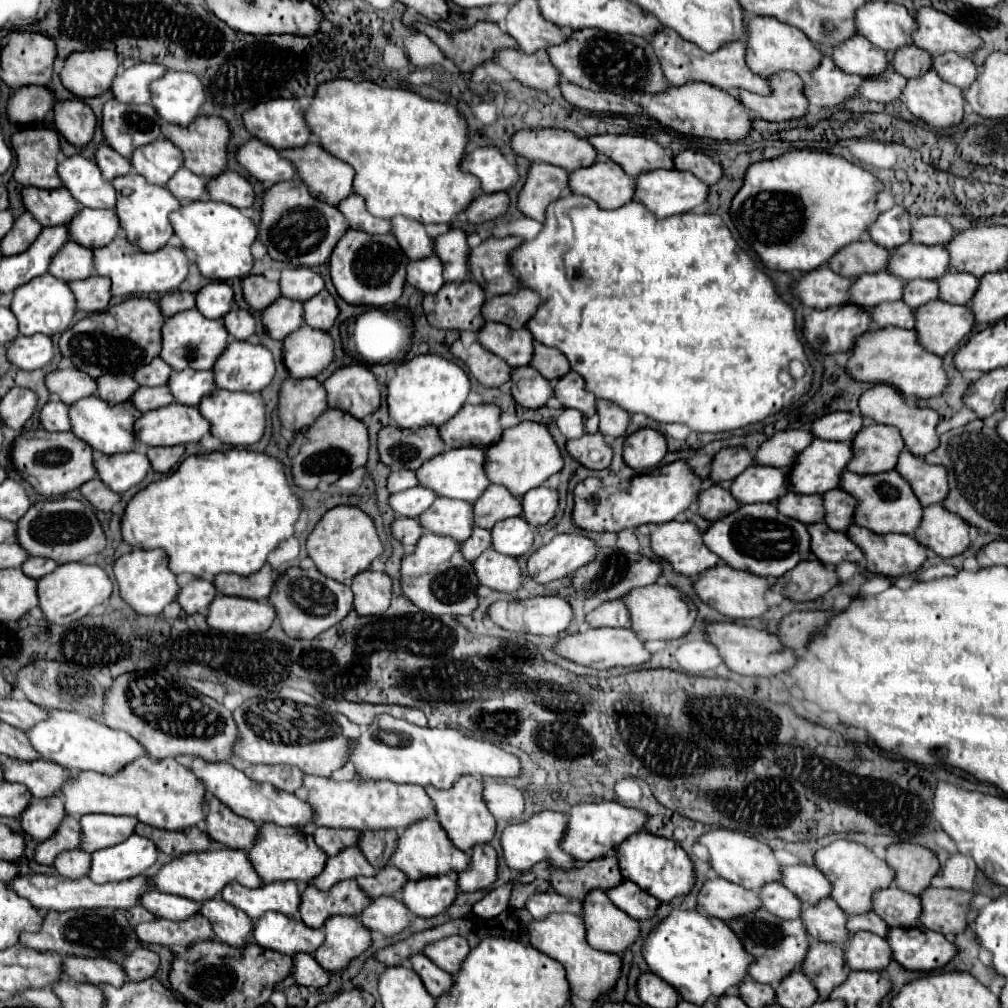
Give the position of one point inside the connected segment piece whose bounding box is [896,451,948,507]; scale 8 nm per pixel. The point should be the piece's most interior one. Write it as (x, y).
(928, 482)

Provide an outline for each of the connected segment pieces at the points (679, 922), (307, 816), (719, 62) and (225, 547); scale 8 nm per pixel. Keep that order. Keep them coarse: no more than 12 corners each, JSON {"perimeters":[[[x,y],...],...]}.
{"perimeters":[[[672,911],[642,951],[690,1003],[726,995],[752,957],[724,921]],[[232,763],[188,765],[208,795],[256,825],[312,825],[296,795],[248,779]],[[672,29],[652,47],[670,85],[704,81],[770,95],[746,65],[744,41],[706,53]],[[186,457],[138,491],[124,543],[172,573],[252,575],[294,535],[280,461]]]}

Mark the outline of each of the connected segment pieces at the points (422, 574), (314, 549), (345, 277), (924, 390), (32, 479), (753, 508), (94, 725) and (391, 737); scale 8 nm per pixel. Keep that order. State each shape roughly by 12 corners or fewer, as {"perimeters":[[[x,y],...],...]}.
{"perimeters":[[[424,533],[402,593],[430,615],[470,615],[476,575],[460,543]],[[358,507],[330,509],[306,539],[308,557],[350,585],[382,553]],[[348,229],[330,255],[352,305],[398,301],[408,259],[392,233]],[[900,327],[864,335],[846,373],[936,397],[942,359]],[[70,431],[14,439],[16,473],[44,497],[96,477],[92,447]],[[772,503],[710,523],[704,545],[774,579],[810,559],[806,525]],[[48,711],[28,737],[40,757],[114,775],[148,755],[128,733]],[[382,715],[350,765],[362,779],[448,789],[516,779],[520,759],[452,727]]]}

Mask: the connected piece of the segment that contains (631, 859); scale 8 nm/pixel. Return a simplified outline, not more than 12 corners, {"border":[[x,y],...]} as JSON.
{"border":[[646,831],[620,845],[620,871],[662,903],[686,897],[694,863]]}

